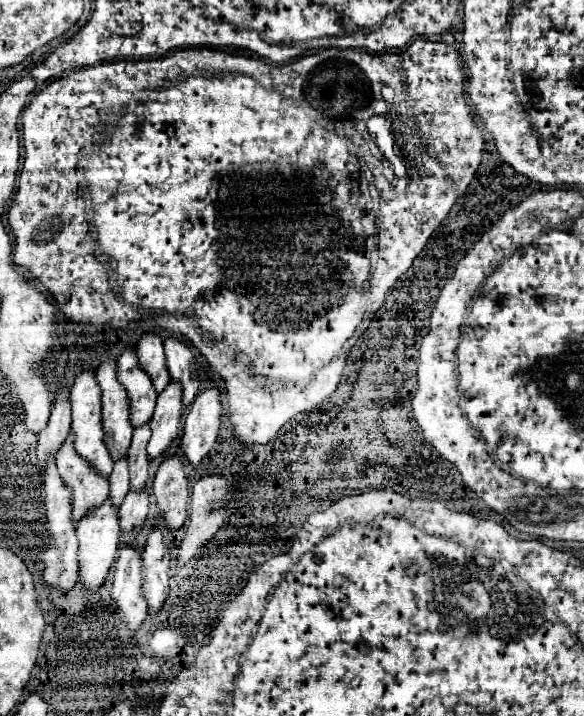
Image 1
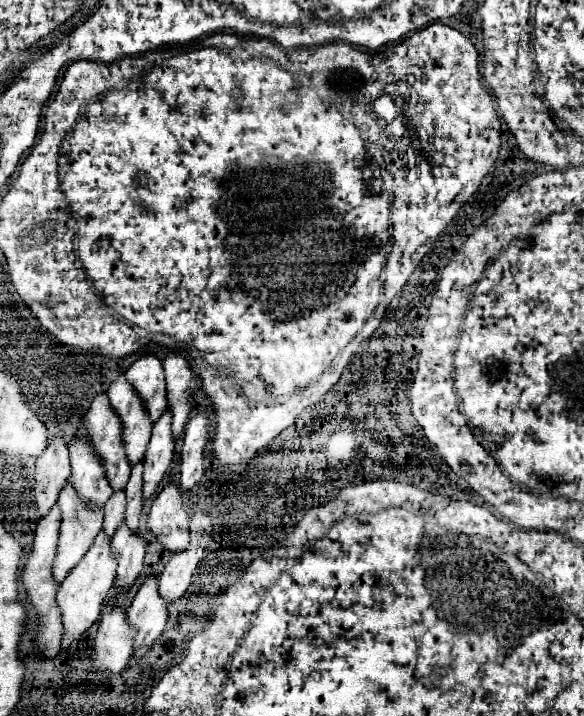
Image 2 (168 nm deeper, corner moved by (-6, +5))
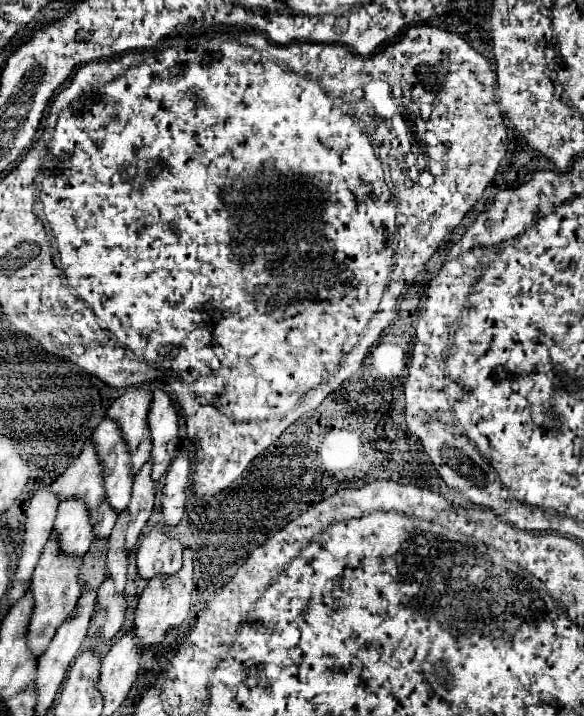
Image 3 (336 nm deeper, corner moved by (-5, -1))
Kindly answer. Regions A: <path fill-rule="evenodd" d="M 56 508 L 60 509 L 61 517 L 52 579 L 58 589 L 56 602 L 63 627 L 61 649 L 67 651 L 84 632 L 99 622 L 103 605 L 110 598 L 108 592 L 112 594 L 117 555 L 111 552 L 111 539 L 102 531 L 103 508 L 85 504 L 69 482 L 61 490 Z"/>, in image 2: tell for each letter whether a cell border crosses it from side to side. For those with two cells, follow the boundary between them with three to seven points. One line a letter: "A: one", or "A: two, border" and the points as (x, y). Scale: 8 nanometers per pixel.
A: two, border (101, 531), (95, 536), (85, 554), (69, 571), (58, 587)

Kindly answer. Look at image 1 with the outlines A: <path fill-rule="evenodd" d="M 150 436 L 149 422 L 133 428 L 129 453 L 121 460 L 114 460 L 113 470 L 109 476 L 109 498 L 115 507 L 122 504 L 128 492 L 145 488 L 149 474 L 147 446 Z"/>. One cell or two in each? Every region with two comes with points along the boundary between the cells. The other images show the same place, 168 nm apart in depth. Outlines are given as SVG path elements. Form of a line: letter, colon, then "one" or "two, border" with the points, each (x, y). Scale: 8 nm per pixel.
A: two, border (127, 456), (126, 463), (129, 488), (131, 490)

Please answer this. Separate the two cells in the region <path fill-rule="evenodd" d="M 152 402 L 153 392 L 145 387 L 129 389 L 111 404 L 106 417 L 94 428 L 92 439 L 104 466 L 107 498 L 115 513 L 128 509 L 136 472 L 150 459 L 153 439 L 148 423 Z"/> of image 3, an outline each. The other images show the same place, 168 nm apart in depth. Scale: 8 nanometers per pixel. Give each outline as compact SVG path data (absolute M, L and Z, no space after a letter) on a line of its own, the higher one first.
M143 386L134 387L119 396L106 411L106 417L117 420L123 430L123 437L131 451L131 467L134 473L150 459L153 439L148 423L152 402L153 392Z
M104 417L93 431L93 443L104 466L107 498L115 513L128 509L136 473L131 467L131 451L117 420Z

